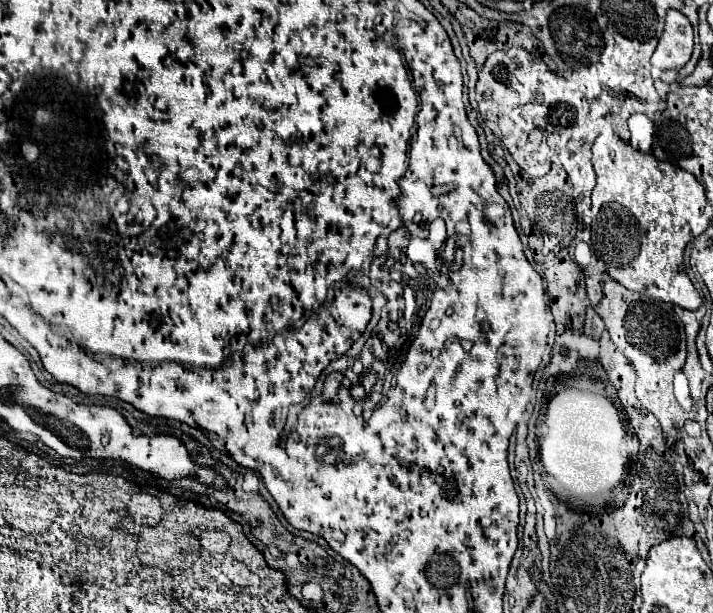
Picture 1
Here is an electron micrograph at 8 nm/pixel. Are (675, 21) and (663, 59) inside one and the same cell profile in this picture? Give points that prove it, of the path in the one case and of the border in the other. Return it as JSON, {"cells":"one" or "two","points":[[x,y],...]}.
{"cells":"one","points":[[670,41]]}

